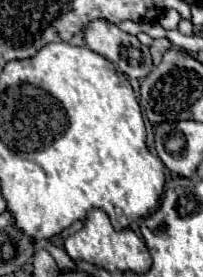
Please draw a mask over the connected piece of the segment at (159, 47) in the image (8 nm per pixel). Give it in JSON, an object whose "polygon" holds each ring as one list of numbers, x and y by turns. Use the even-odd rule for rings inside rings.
{"polygon":[[157,38,157,40,153,40,153,44,151,44,150,52,151,56,153,56,153,64,157,66,160,64,163,52,167,50,167,48,171,48,171,42,167,40,167,38]]}

